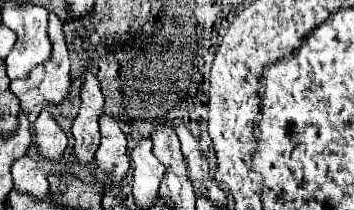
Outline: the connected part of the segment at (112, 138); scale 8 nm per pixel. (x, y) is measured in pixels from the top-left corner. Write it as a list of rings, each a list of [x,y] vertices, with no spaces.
[[[110,115],[100,117],[100,135],[102,143],[96,151],[96,163],[112,173],[114,183],[120,183],[126,177],[126,171],[130,167],[128,163],[128,149],[126,149],[126,135],[120,129],[118,119]]]

